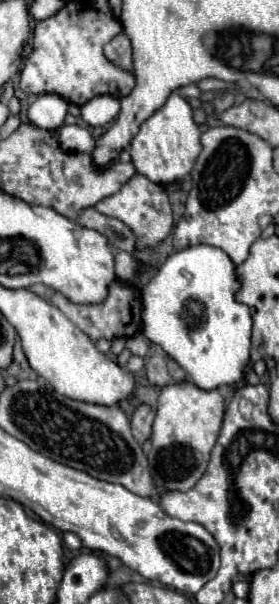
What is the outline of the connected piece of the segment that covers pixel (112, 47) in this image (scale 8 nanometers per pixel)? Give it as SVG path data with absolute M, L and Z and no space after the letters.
M119 33L105 45L105 55L109 61L117 63L125 71L133 71L133 61L131 61L131 41L127 39L125 33Z

